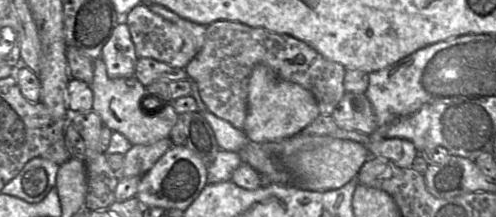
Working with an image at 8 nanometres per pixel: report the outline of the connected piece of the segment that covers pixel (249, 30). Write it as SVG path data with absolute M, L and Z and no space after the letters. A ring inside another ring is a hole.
M216 21L206 28L205 43L188 63L187 79L198 85L200 97L215 116L243 130L248 109L248 84L257 64L270 67L280 78L296 83L315 97L321 115L331 115L343 98L346 68L326 59L313 47L288 34L235 21Z

